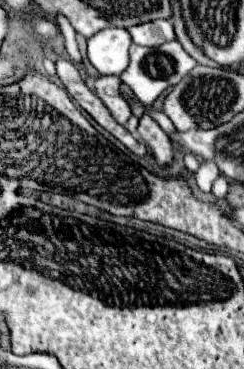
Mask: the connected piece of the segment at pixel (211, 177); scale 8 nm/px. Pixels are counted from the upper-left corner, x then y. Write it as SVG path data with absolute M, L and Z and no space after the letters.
M204 160L204 162L200 164L198 172L196 172L196 184L198 184L198 188L200 188L202 192L210 192L212 182L214 182L218 176L220 176L218 166L216 166L214 162L210 162L210 160Z

